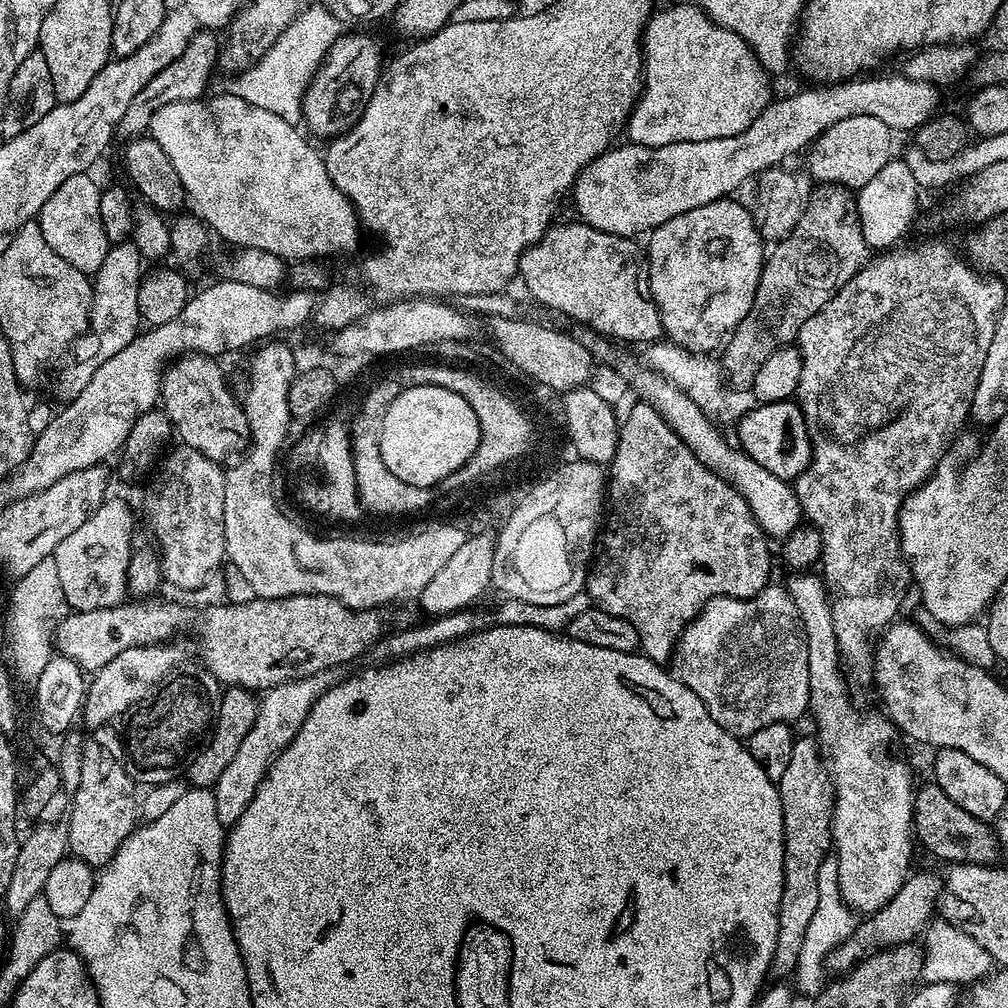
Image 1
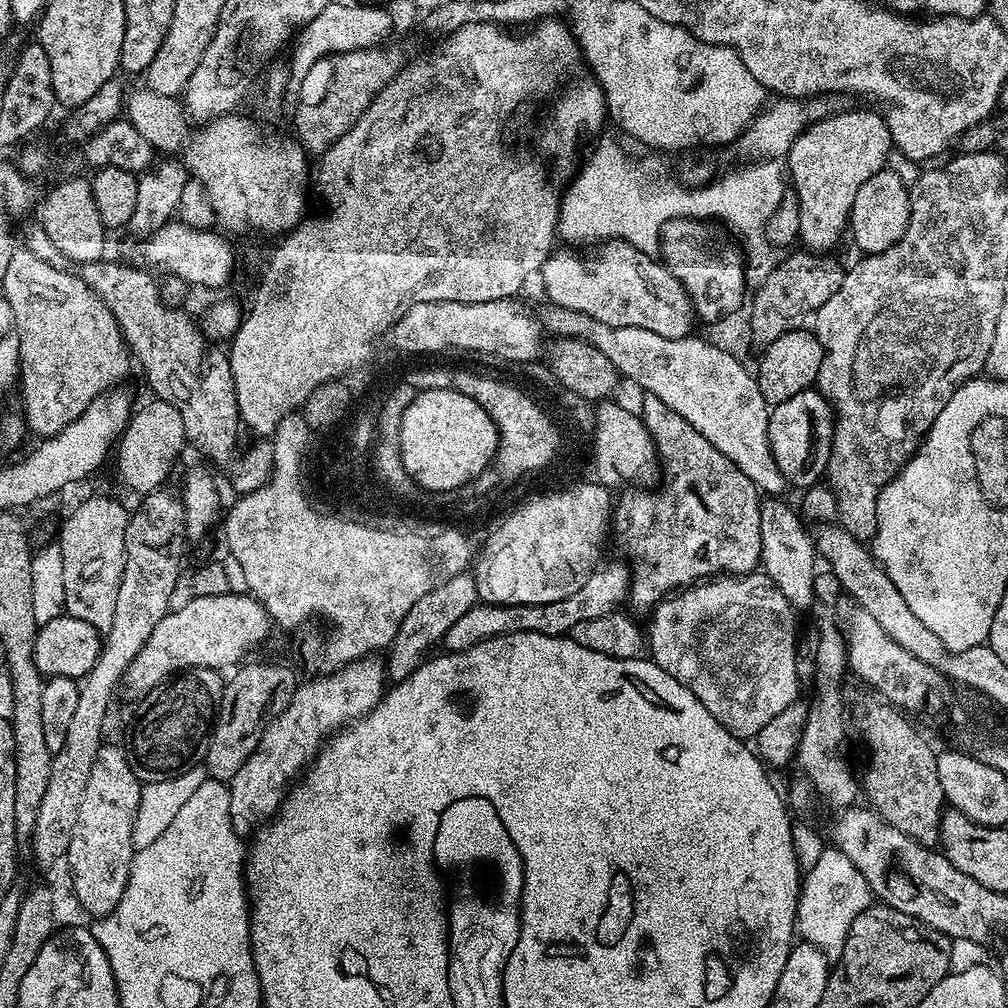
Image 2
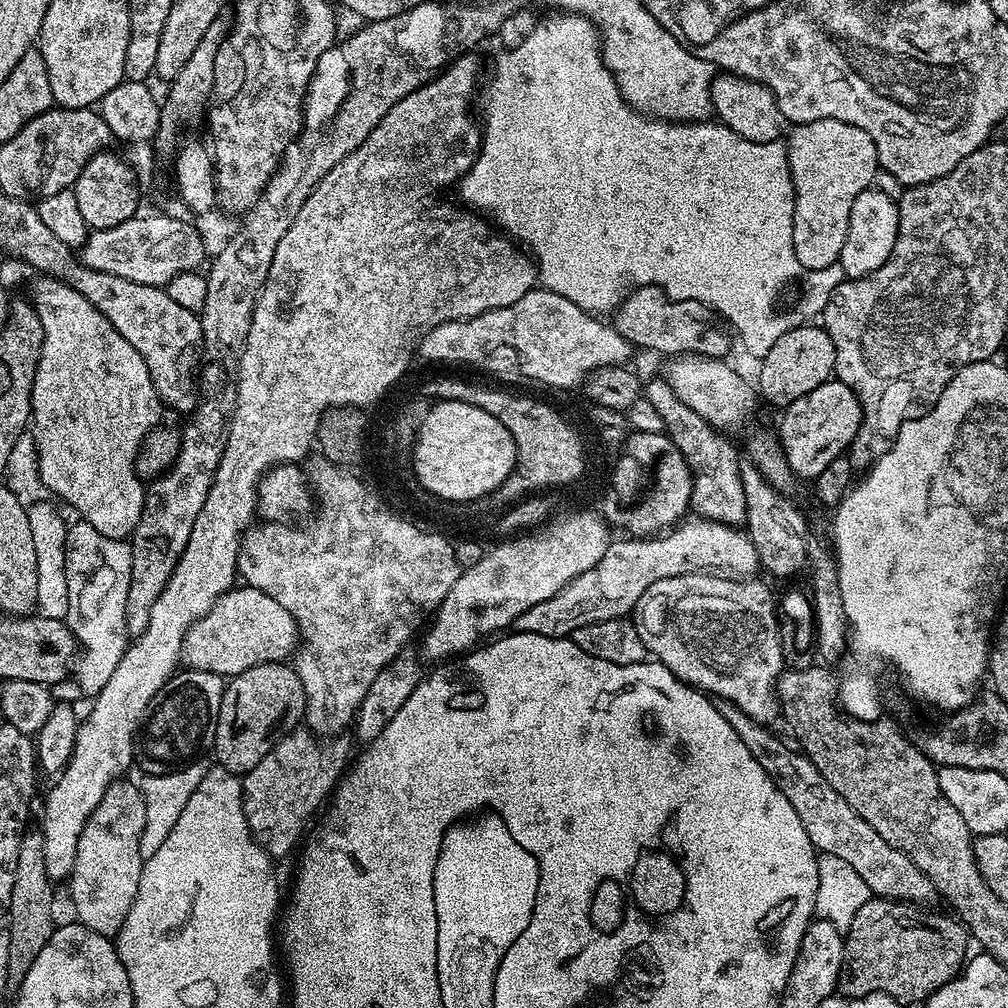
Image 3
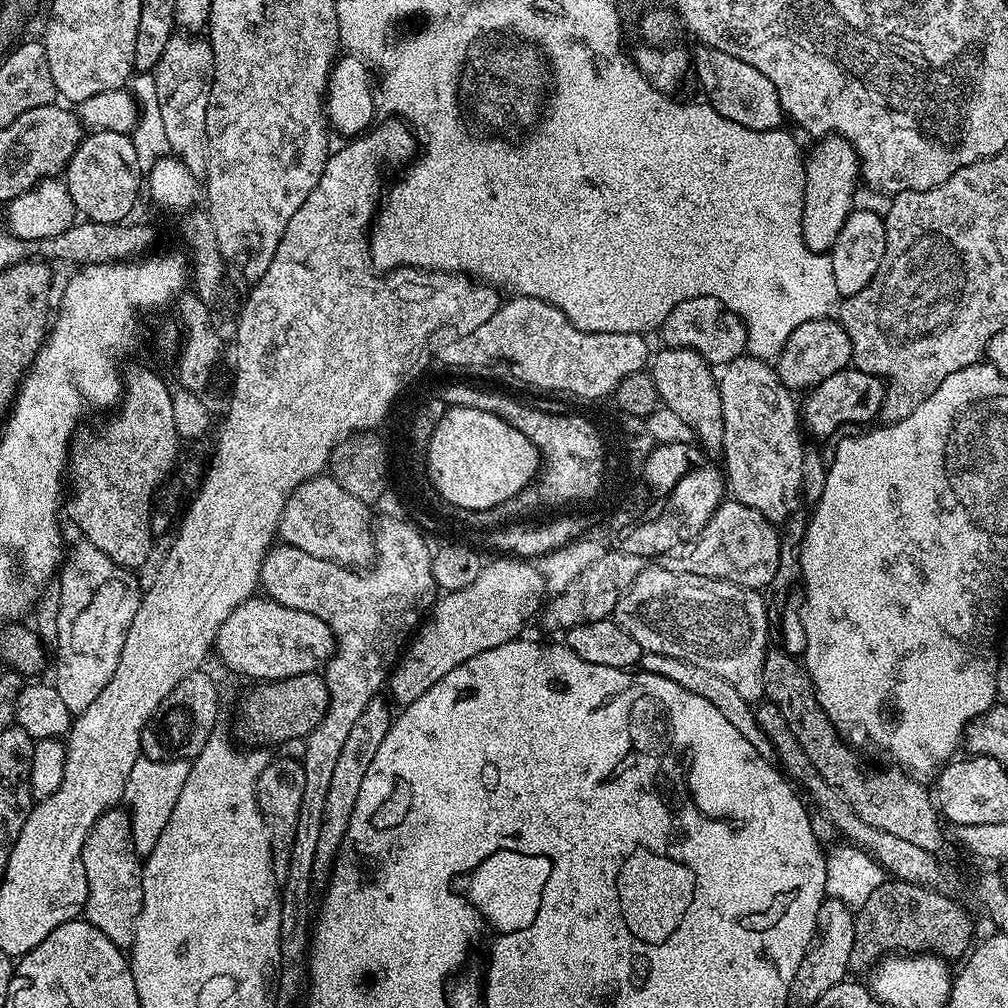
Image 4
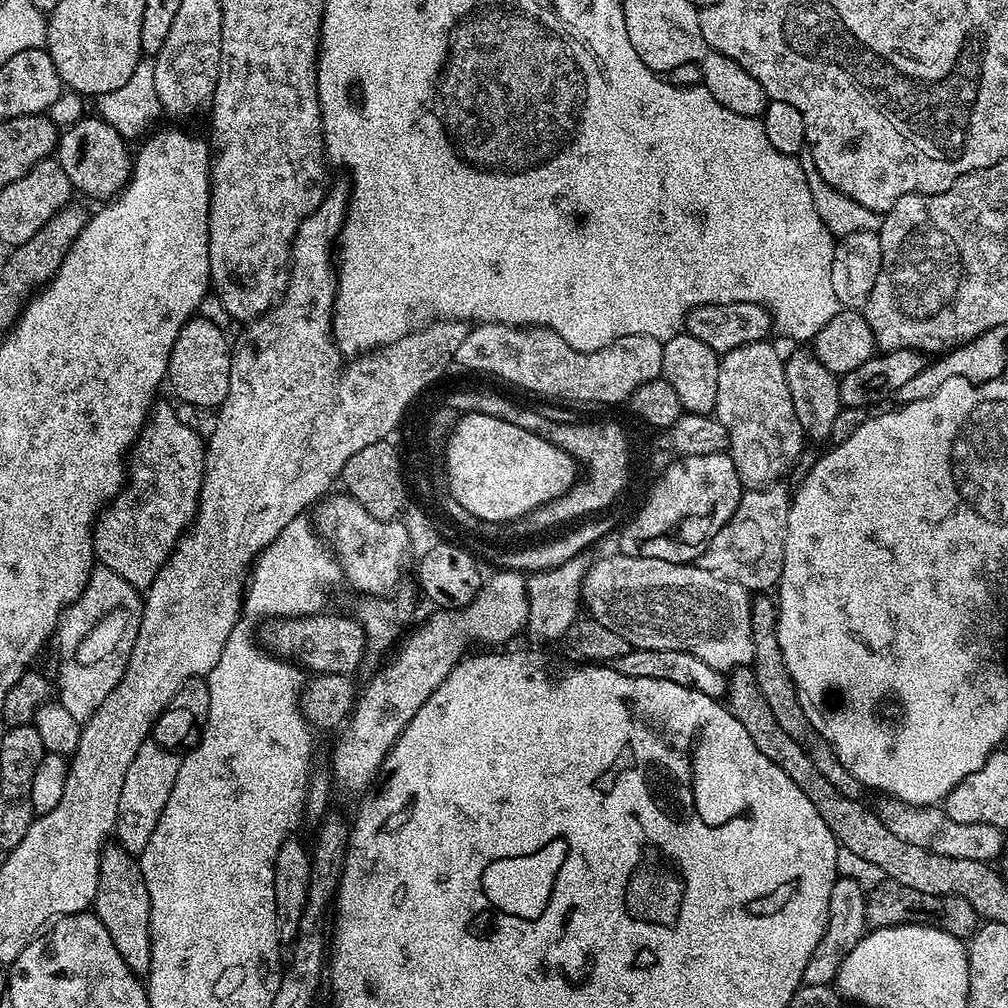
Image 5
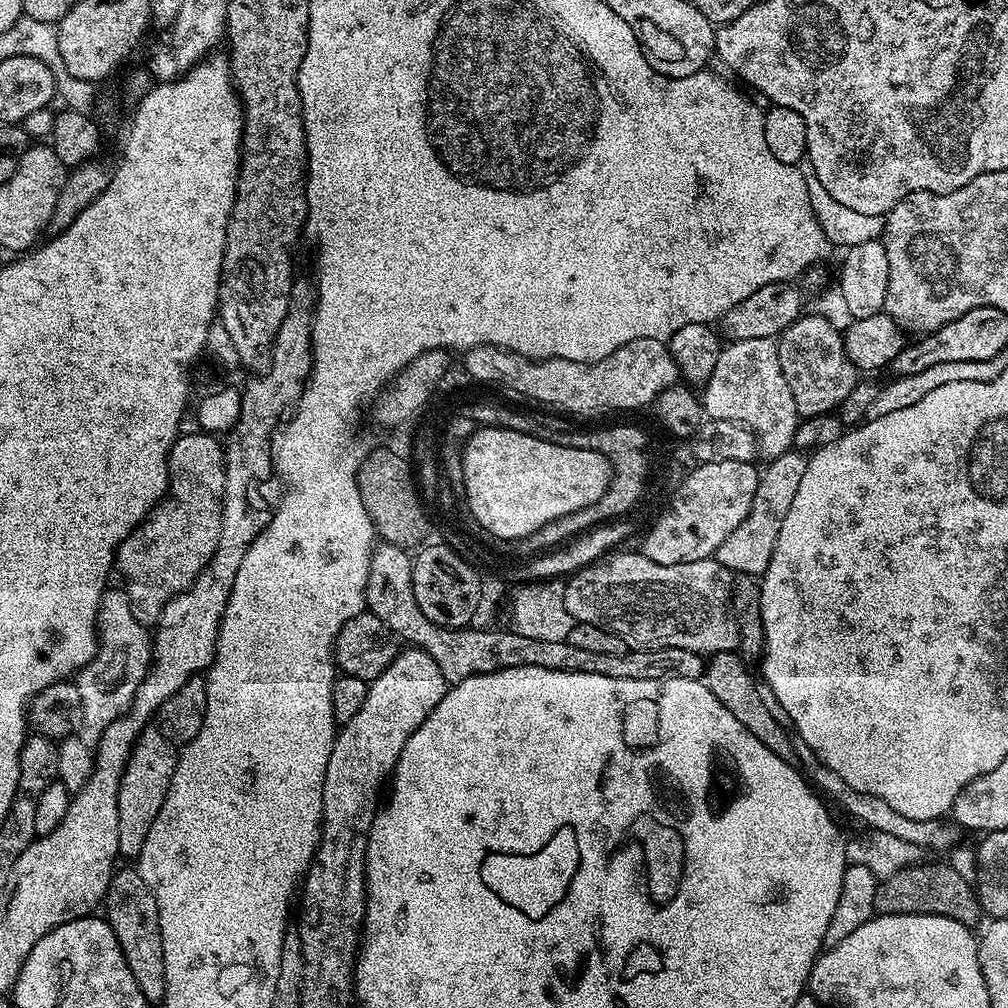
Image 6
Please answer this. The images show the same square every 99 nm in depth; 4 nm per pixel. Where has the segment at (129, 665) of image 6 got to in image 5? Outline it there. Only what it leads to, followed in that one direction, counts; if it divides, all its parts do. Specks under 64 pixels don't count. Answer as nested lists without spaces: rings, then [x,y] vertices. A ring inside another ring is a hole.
[[[103,566],[93,567],[90,578],[82,590],[82,594],[72,604],[65,608],[58,625],[58,640],[60,636],[60,688],[58,684],[58,702],[66,706],[75,720],[86,721],[106,702],[108,695],[118,686],[126,666],[130,662],[130,650],[134,650],[134,642],[138,638],[140,613],[142,611],[142,596],[126,578],[118,578],[114,570]]]

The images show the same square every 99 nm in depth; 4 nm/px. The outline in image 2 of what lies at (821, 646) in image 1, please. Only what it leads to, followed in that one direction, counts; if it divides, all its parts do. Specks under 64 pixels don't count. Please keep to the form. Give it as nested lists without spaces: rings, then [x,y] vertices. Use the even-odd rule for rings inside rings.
[[[768,498],[760,505],[760,525],[762,526],[762,554],[760,563],[764,575],[769,576],[782,590],[782,594],[797,610],[808,608],[816,600],[816,577],[818,555],[809,529],[804,529],[797,509],[783,504],[783,499]]]

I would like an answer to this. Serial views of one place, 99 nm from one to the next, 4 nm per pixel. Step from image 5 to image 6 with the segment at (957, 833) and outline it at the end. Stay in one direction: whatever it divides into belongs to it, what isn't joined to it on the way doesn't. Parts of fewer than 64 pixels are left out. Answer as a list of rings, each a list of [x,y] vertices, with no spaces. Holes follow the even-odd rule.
[[[799,738],[793,739],[792,756],[795,763],[802,769],[805,777],[833,805],[836,803],[846,815],[853,816],[856,820],[861,820],[865,824],[863,825],[865,829],[881,832],[882,834],[890,834],[893,838],[903,838],[906,842],[914,842],[916,846],[922,846],[929,853],[948,852],[955,846],[956,832],[958,833],[955,823],[949,822],[944,818],[939,820],[906,818],[902,814],[898,814],[898,810],[894,810],[894,806],[882,802],[882,798],[874,798],[874,794],[862,794],[862,790],[854,790],[854,786],[850,786],[847,782],[842,782],[842,778],[838,778],[838,774],[834,774],[834,770],[830,770],[830,766],[824,764],[822,758],[818,758],[818,754],[814,754],[814,750],[810,746],[806,746],[804,740]]]

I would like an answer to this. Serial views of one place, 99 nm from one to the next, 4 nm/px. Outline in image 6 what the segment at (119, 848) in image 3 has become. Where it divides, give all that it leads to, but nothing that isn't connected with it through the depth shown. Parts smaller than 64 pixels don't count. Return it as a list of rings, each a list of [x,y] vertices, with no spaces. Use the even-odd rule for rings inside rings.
[[[135,867],[122,868],[113,871],[108,894],[102,901],[102,908],[103,911],[108,911],[106,919],[114,930],[114,938],[118,938],[118,946],[122,946],[126,966],[130,966],[130,974],[134,974],[134,982],[138,982],[138,990],[142,990],[144,997],[156,1006],[163,1001],[166,994],[162,930],[158,926],[158,902],[150,886],[142,882],[140,873]]]

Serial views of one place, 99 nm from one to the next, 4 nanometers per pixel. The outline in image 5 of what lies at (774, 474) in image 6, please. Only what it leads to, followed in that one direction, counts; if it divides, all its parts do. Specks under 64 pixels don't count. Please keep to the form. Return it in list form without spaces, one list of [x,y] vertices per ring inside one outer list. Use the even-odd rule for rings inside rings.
[[[784,482],[770,484],[766,488],[750,488],[741,495],[738,510],[714,534],[714,538],[701,554],[698,566],[702,570],[721,576],[724,580],[738,582],[738,586],[747,588],[749,593],[764,594],[775,589],[780,582],[782,562],[786,550],[786,534],[788,533],[788,515],[790,514],[790,488]]]

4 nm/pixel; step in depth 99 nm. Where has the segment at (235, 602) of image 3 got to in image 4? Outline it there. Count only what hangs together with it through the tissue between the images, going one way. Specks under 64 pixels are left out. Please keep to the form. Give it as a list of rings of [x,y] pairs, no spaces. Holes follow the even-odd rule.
[[[264,594],[251,596],[232,611],[230,618],[222,622],[214,645],[215,655],[220,655],[230,671],[249,676],[252,682],[285,680],[323,669],[335,650],[336,635],[322,618],[282,606]]]

